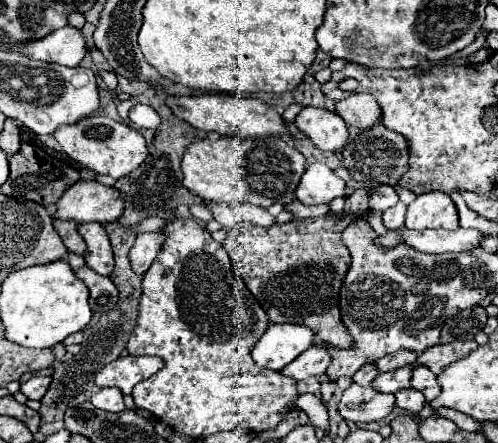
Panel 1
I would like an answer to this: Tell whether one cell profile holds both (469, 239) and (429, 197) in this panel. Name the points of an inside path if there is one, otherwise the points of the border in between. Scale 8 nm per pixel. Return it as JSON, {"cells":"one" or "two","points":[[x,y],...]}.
{"cells":"two","points":[[405,227],[408,227],[410,230],[419,231],[427,229],[446,229],[452,231],[457,230],[459,227]]}

